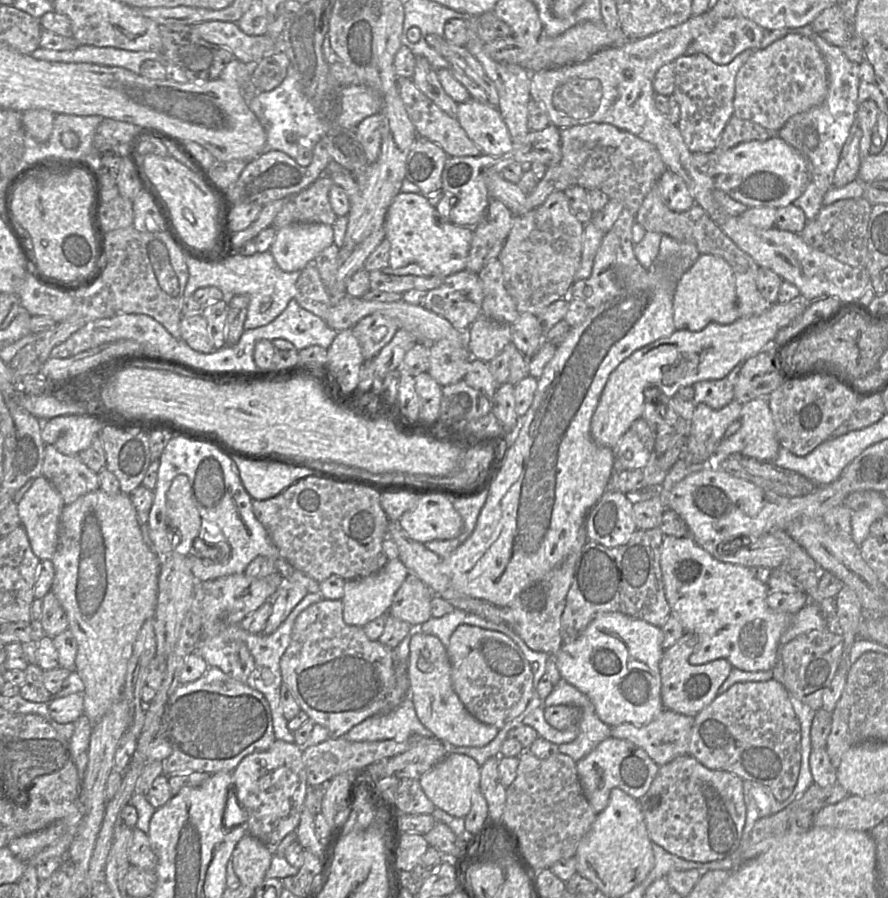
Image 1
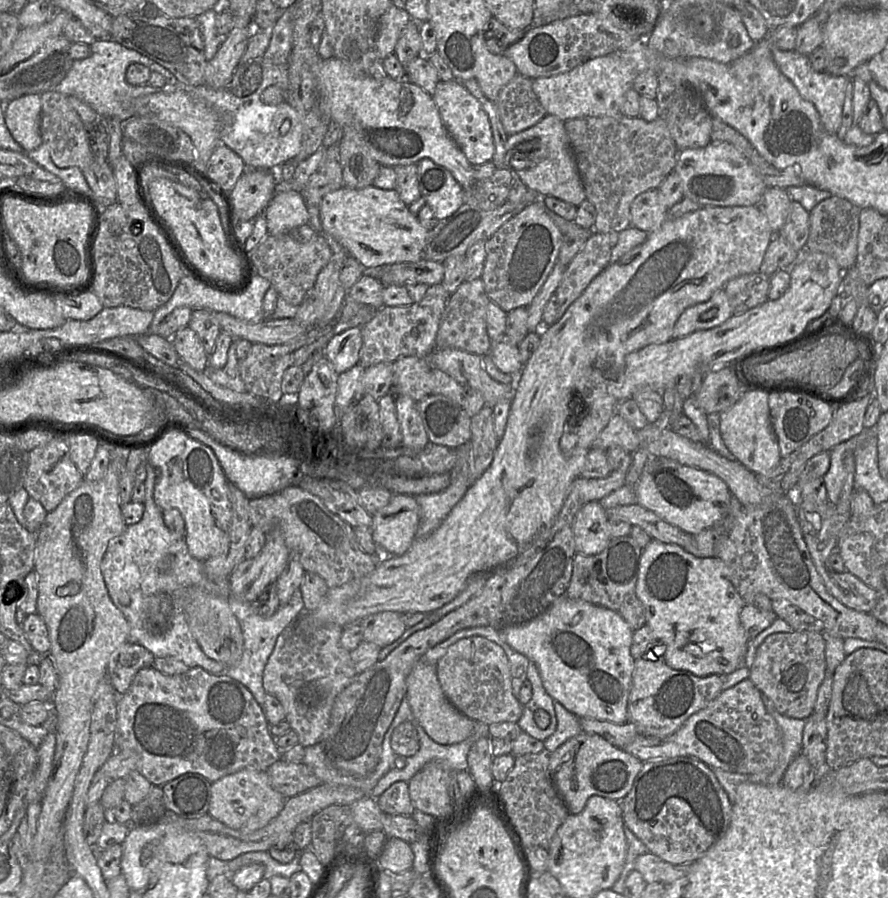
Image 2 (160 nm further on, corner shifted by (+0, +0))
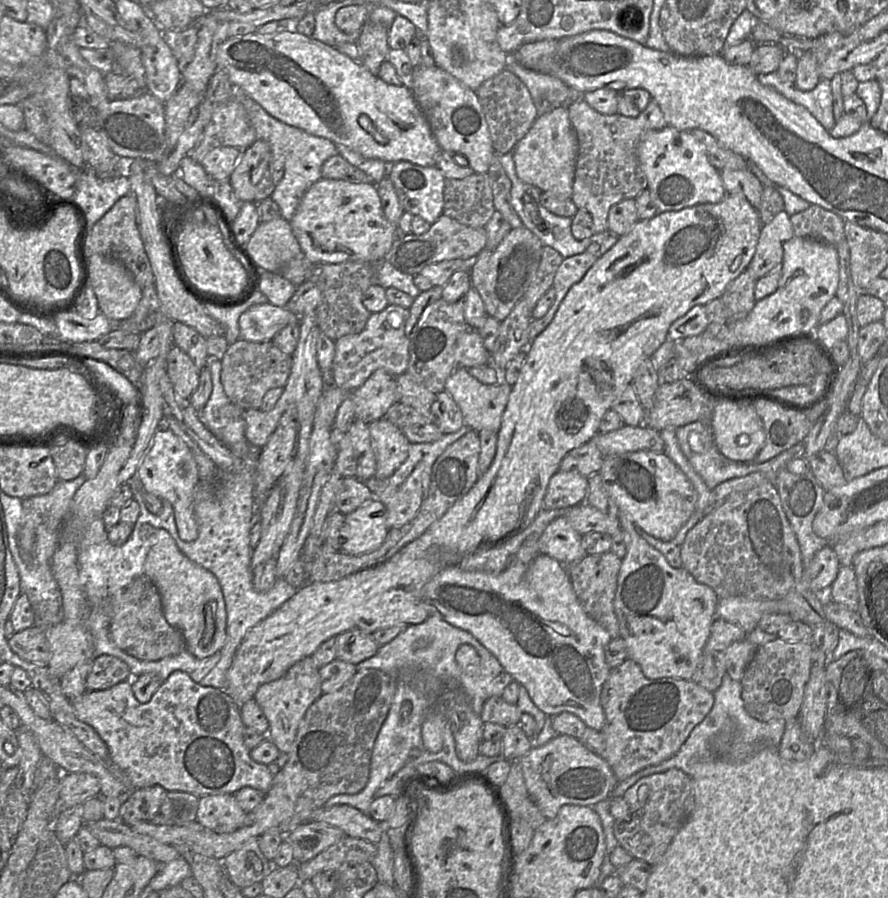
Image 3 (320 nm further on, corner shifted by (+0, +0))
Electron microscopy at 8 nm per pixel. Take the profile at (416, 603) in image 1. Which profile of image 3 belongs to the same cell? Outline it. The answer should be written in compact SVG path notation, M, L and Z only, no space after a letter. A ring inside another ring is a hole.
M351 630L336 636L336 659L351 664L357 665L374 656L379 648L372 634L359 630Z

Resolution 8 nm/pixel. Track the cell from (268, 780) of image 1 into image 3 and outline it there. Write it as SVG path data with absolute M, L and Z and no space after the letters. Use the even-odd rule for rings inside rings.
M233 794L205 795L200 797L197 821L215 832L233 832L246 821L246 813Z

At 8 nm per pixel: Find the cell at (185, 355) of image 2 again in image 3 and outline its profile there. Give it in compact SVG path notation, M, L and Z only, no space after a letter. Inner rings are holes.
M175 345L167 353L166 373L175 394L181 399L189 399L198 386L200 371L189 356Z

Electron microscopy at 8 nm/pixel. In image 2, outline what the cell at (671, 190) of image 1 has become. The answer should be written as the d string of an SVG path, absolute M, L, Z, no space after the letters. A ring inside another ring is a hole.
M651 189L636 196L630 206L631 226L651 232L668 218L669 210L660 202L658 189Z

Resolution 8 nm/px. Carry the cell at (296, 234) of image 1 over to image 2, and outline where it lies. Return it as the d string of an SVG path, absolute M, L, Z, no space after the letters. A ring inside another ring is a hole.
M287 191L274 194L263 212L268 233L273 236L285 235L291 229L307 225L308 207L301 192Z

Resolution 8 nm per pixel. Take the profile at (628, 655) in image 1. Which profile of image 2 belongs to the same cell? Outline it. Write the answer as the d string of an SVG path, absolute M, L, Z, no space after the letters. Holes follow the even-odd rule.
M564 595L535 619L498 631L500 637L512 649L526 656L537 666L546 692L575 716L616 724L628 721L627 705L635 665L635 659L630 652L634 631L621 615L605 607Z

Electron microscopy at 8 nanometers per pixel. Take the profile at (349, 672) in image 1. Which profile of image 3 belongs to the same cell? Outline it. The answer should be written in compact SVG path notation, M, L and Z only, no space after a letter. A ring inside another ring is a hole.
M308 656L294 664L280 679L262 684L255 693L254 699L269 723L268 739L281 753L290 751L307 709L323 695L320 668L312 656Z

